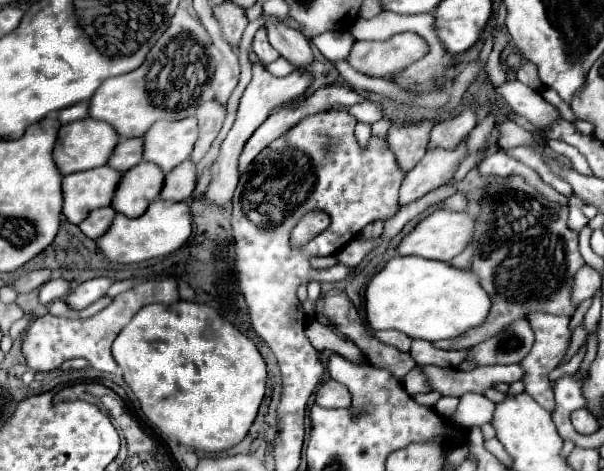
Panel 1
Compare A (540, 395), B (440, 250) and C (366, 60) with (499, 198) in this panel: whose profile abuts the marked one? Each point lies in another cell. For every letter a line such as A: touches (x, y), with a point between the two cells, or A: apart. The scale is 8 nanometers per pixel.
A: touches (547, 313)
B: touches (471, 235)
C: apart

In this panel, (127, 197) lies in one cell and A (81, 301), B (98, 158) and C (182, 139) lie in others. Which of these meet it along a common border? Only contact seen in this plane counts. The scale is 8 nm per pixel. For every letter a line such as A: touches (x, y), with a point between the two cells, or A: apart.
A: apart
B: apart
C: touches (155, 165)

